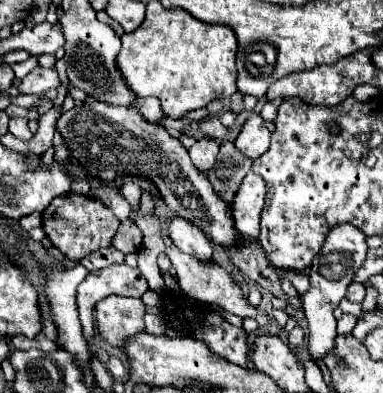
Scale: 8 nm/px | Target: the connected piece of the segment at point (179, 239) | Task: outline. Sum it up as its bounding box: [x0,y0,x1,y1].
[170,218,212,262]

